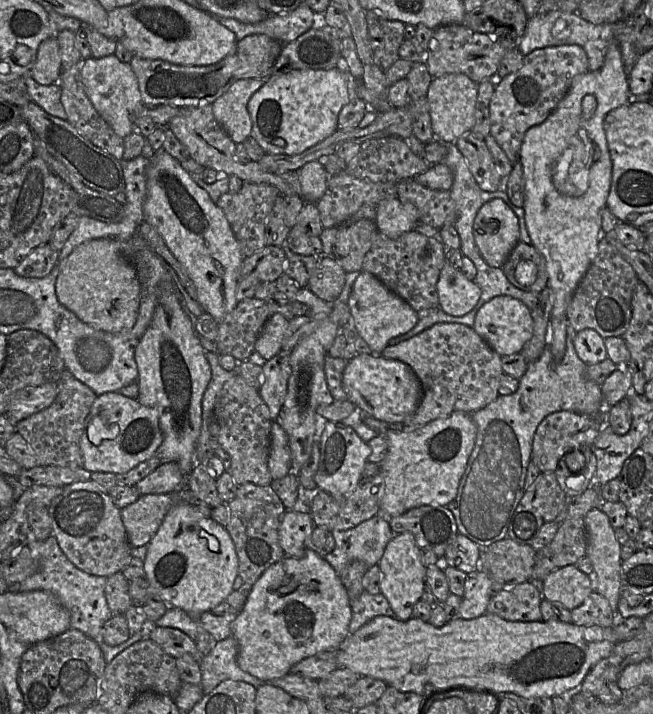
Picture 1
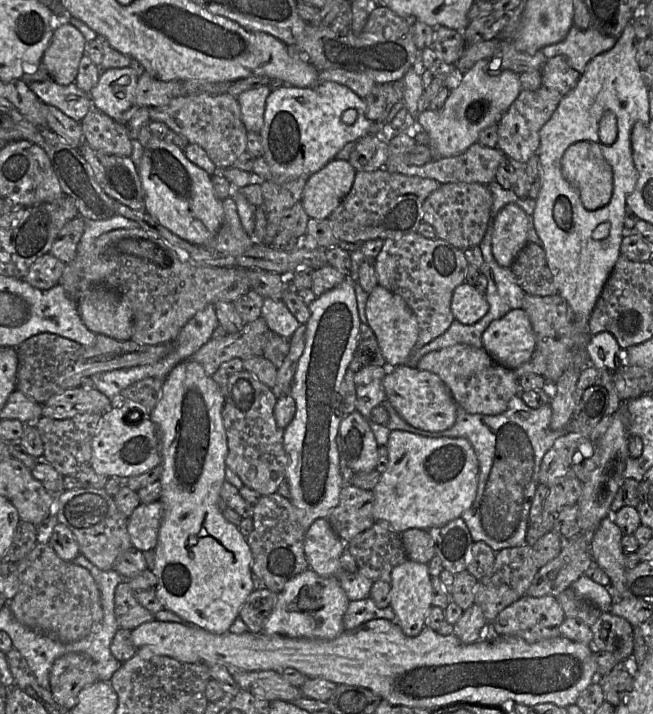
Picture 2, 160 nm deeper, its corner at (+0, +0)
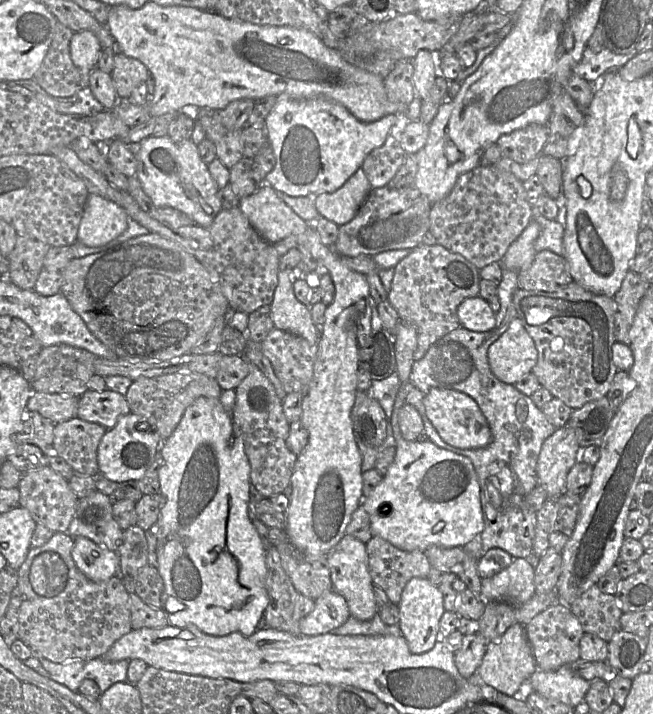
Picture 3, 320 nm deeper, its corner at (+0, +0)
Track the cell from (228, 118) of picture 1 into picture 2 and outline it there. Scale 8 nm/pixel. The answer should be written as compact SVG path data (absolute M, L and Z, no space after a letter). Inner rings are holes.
M261 86L245 91L236 97L248 132L260 132L264 122L266 100L272 90L271 87Z

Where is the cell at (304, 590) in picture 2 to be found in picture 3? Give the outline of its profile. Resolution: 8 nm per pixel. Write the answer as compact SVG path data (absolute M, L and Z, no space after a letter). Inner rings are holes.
M330 590L315 599L314 609L300 620L299 631L303 635L329 633L345 623L350 616L345 598Z

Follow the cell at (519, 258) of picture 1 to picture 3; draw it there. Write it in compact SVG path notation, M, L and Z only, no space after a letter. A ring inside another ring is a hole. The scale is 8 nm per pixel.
M545 249L537 251L532 265L517 274L518 287L525 290L554 292L574 281L565 257Z

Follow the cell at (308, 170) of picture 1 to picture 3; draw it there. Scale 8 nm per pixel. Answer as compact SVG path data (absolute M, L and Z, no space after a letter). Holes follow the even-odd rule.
M359 168L335 192L315 196L315 206L320 217L341 226L355 217L371 190L366 174Z

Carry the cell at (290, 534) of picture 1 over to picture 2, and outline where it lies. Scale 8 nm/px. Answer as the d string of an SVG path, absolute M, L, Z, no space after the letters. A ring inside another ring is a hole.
M326 518L316 519L305 531L305 556L309 568L320 576L337 577L342 569L340 557L346 548Z

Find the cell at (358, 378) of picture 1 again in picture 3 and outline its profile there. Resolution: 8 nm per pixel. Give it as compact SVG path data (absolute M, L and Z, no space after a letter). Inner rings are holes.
M431 388L425 394L423 404L427 419L445 443L460 449L478 449L491 441L488 422L470 396L452 389Z

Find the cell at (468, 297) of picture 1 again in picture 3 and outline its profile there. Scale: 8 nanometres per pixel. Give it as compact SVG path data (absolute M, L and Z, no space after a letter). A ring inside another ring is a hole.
M480 296L465 299L458 306L457 315L461 326L474 332L489 331L496 324L496 313Z

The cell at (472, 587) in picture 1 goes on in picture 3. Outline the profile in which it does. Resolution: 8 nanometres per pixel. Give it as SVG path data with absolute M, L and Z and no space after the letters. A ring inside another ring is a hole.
M479 633L465 634L462 646L455 652L455 664L460 675L477 680L477 671L487 650L487 640Z

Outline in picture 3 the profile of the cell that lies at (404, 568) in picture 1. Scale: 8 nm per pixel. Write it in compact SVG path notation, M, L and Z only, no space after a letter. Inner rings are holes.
M414 577L404 587L398 604L399 627L410 651L422 654L431 650L439 637L440 619L446 611L443 604L443 594L428 578Z

